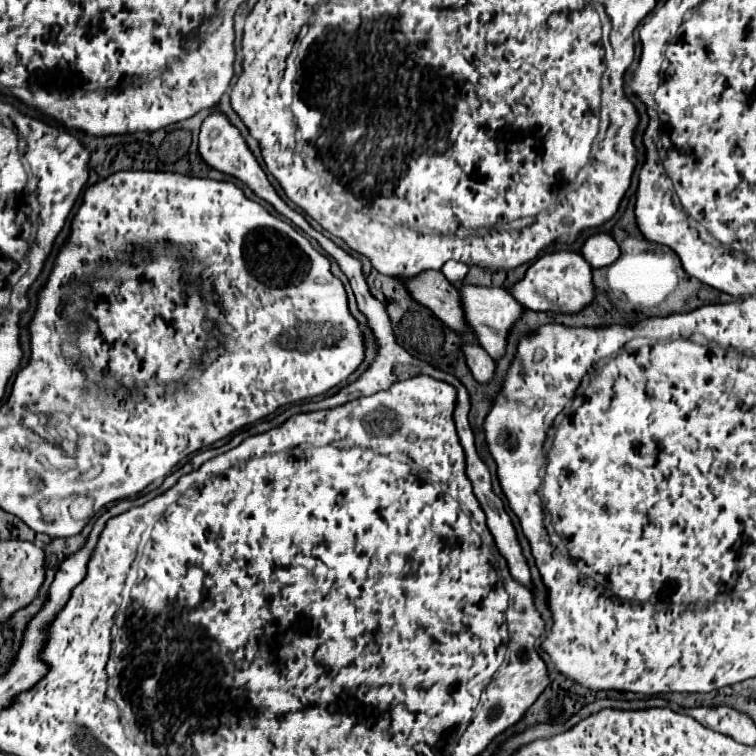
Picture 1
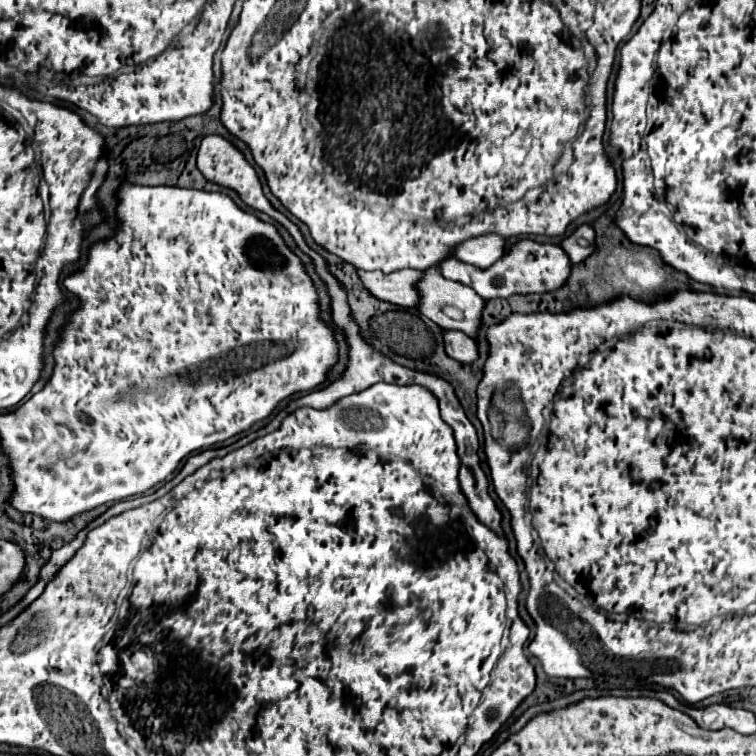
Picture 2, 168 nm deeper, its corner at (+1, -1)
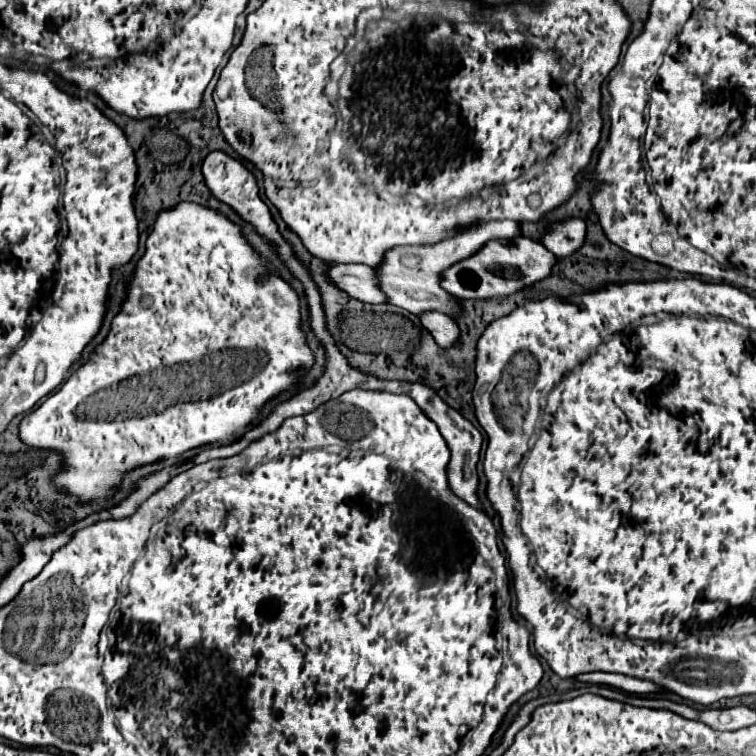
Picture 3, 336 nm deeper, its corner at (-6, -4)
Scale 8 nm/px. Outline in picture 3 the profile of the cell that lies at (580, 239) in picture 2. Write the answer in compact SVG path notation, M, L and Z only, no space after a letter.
M567 219L555 225L551 231L545 233L541 243L557 255L557 259L565 259L573 255L585 243L585 221L583 219Z

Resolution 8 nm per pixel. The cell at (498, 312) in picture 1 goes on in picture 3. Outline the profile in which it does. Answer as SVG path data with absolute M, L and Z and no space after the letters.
M489 221L489 223L481 223L473 229L469 229L465 233L459 233L453 239L445 239L435 245L393 247L385 253L385 263L377 269L381 289L387 293L391 305L397 305L413 315L423 315L425 311L441 311L453 319L459 319L461 301L457 297L451 297L441 287L441 273L456 262L477 253L477 249L485 247L489 241L509 241L509 239L517 237L519 233L521 233L519 223L515 223L515 221Z

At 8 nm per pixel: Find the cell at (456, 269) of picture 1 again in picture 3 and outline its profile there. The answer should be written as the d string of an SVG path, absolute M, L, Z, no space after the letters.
M519 235L513 241L491 241L469 259L451 265L443 273L441 285L459 299L505 297L547 279L553 271L553 263L557 263L557 257L549 253L543 243Z

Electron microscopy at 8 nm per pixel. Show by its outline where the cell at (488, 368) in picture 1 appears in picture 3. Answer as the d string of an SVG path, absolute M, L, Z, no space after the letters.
M427 313L427 315L421 315L421 323L435 337L437 345L443 347L443 349L449 349L449 347L457 345L457 339L461 337L459 325L447 315Z

